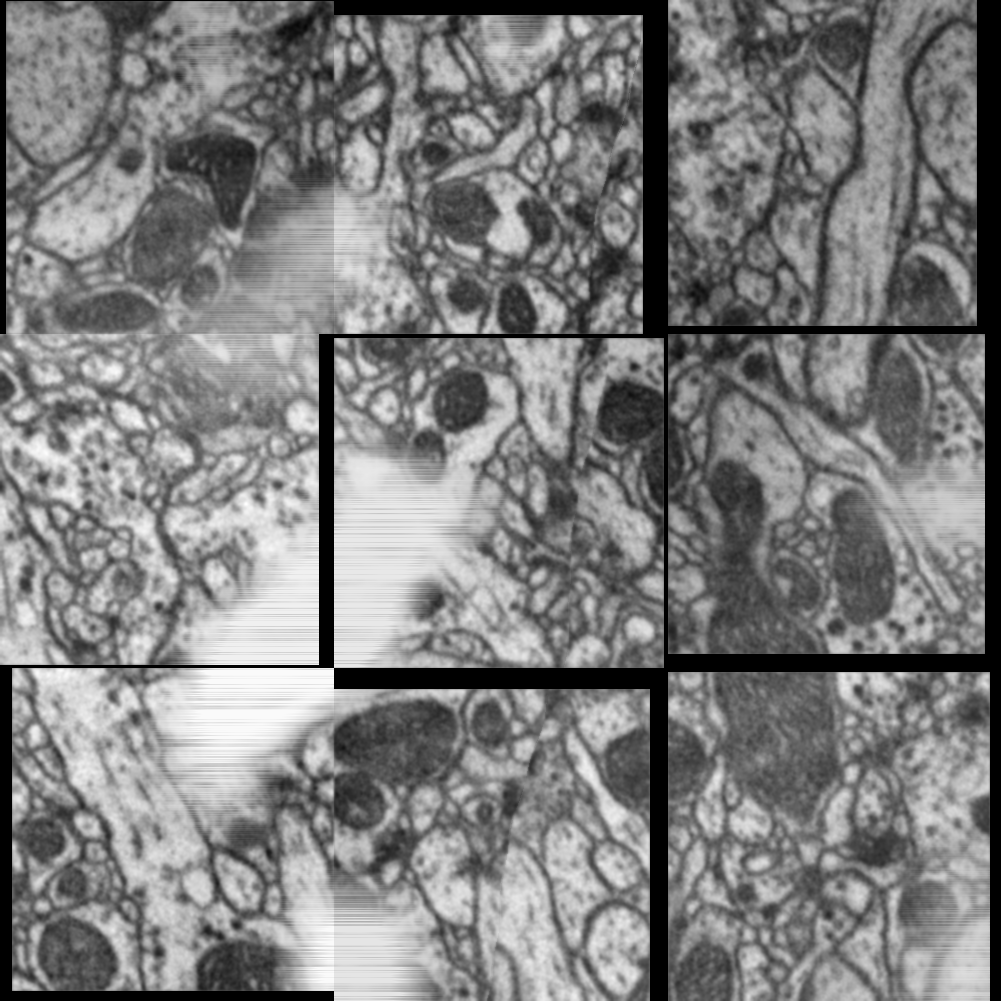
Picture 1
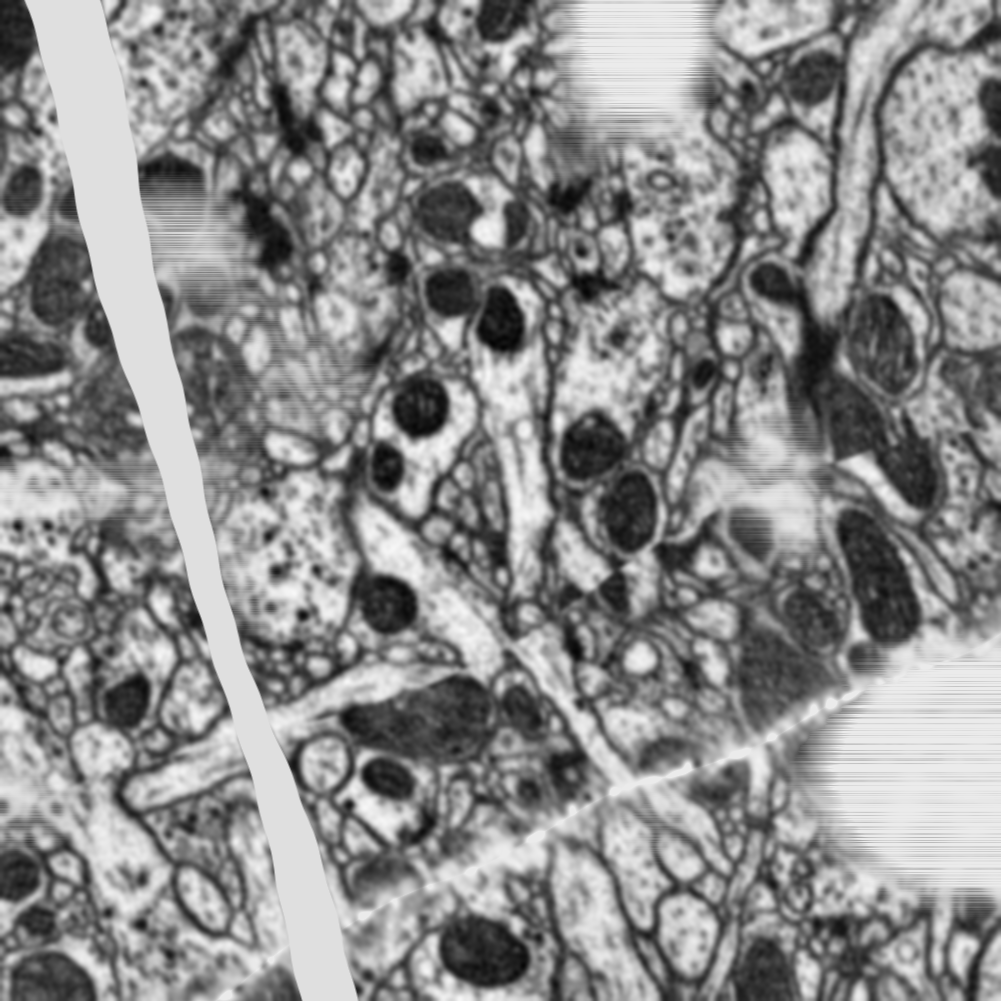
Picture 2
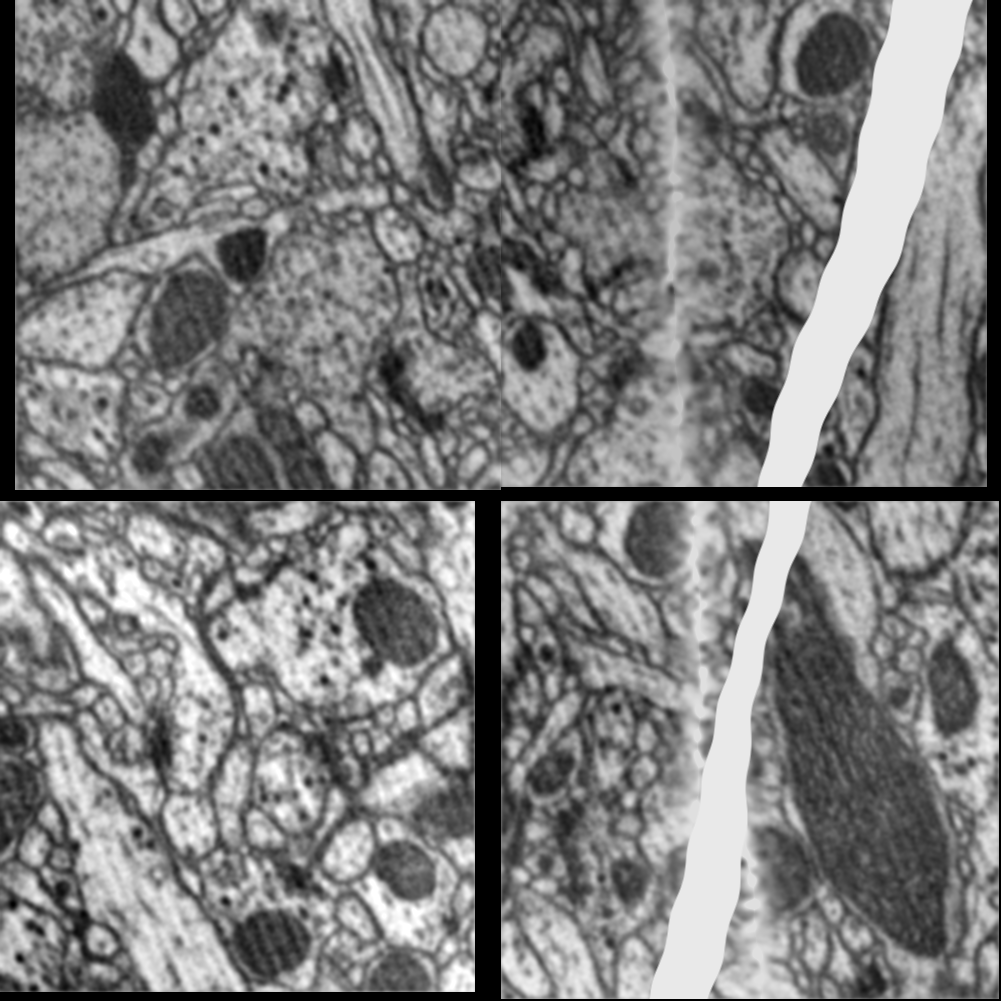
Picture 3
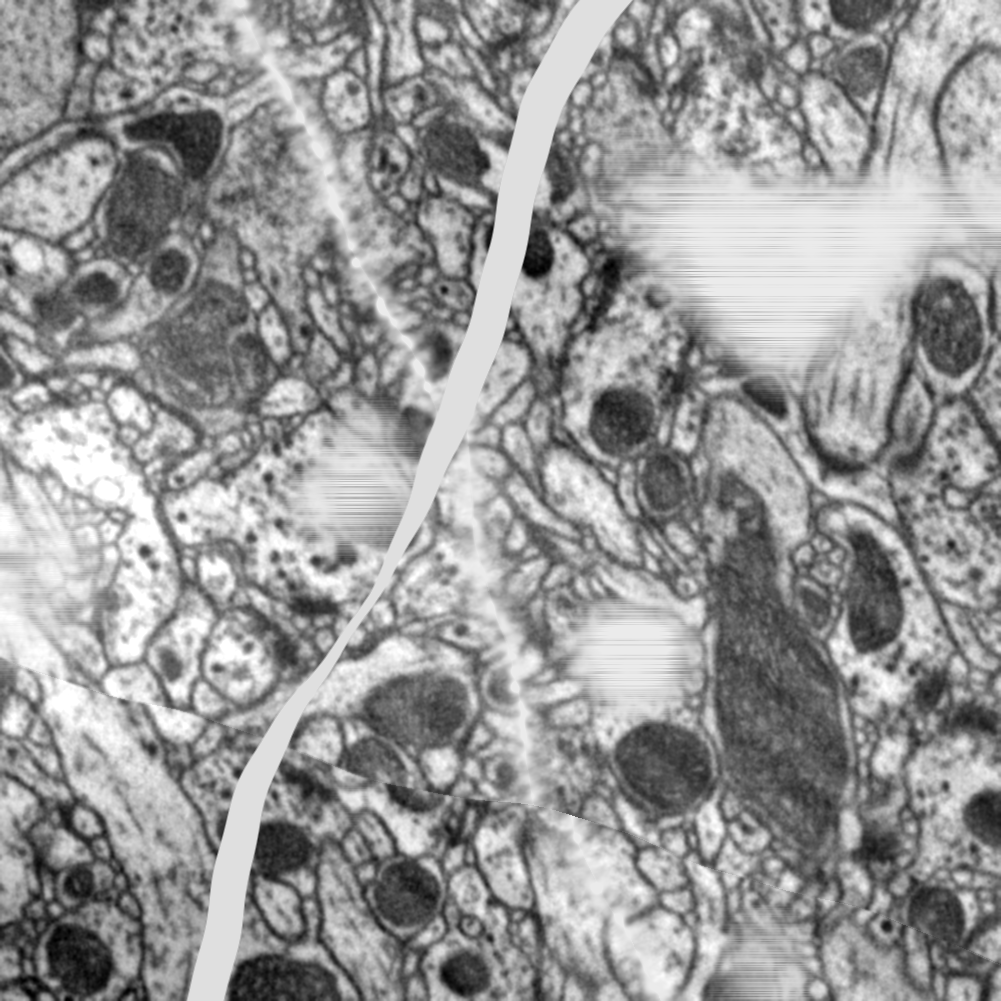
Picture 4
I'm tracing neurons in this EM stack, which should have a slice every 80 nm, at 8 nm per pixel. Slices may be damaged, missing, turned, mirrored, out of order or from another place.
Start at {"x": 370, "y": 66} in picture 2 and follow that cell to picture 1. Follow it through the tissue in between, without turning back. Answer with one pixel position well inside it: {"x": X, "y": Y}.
{"x": 368, "y": 102}

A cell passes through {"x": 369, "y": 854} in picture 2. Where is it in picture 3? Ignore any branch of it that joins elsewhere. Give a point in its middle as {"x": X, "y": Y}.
{"x": 353, "y": 915}

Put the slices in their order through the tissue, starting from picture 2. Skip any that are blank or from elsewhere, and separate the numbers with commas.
2, 1, 4, 3

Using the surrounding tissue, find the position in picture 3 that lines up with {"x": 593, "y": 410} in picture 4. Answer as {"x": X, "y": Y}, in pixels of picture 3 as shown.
{"x": 624, "y": 526}

